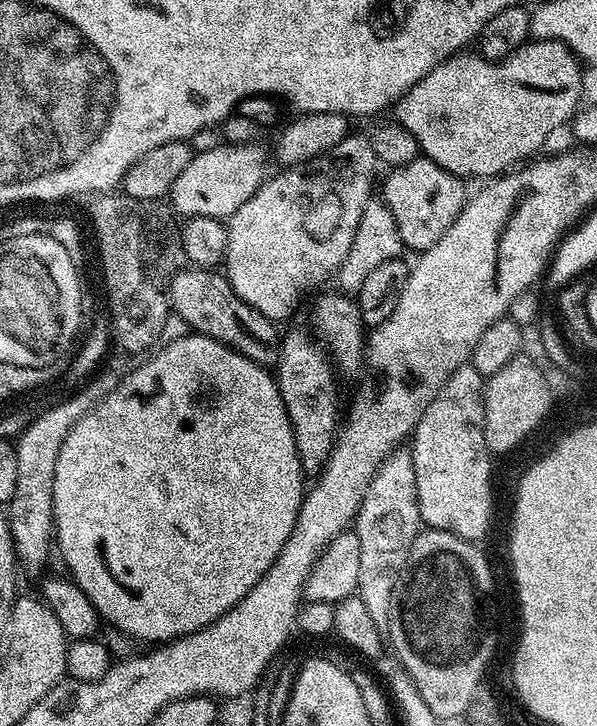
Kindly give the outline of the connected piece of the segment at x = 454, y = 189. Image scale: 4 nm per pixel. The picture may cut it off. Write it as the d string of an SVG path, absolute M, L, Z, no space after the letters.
M423 154L417 156L414 162L406 162L406 166L393 168L387 174L389 176L384 180L382 199L390 214L394 214L394 222L405 249L413 248L416 254L430 250L430 246L434 246L434 242L438 242L442 234L454 226L458 214L464 209L465 181L442 170L438 162L429 160Z

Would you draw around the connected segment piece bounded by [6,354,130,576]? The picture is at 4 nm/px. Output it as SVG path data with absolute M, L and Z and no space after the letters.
M120 354L104 369L97 371L69 400L60 400L49 406L45 412L37 411L32 420L19 436L15 437L18 454L18 483L14 489L14 498L6 505L8 529L12 535L12 545L16 551L16 560L30 575L36 576L45 571L47 554L54 543L54 466L58 462L58 450L66 442L66 434L96 404L101 404L117 386L124 381L130 371L129 357Z

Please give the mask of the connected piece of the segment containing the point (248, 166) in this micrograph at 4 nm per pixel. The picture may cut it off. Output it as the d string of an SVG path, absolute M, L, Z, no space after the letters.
M221 142L214 150L195 153L190 166L186 166L186 170L182 170L178 178L174 178L174 186L170 193L171 207L184 218L209 216L215 220L224 220L232 217L235 211L259 190L269 175L270 152L262 145L260 142L254 144Z

